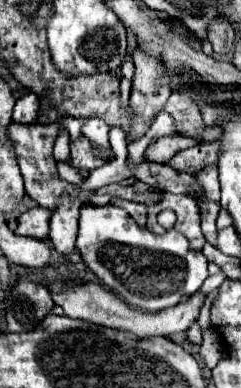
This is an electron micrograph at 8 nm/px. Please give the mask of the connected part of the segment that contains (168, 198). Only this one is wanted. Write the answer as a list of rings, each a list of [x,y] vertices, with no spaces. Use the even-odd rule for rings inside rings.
[[[162,192],[160,200],[152,206],[148,206],[148,224],[146,228],[154,234],[162,234],[164,228],[156,222],[158,212],[162,210],[174,210],[178,220],[174,224],[174,230],[182,232],[188,240],[190,240],[190,248],[194,248],[194,252],[200,252],[206,238],[200,230],[200,206],[198,206],[198,198],[192,194],[170,194],[170,192]]]

